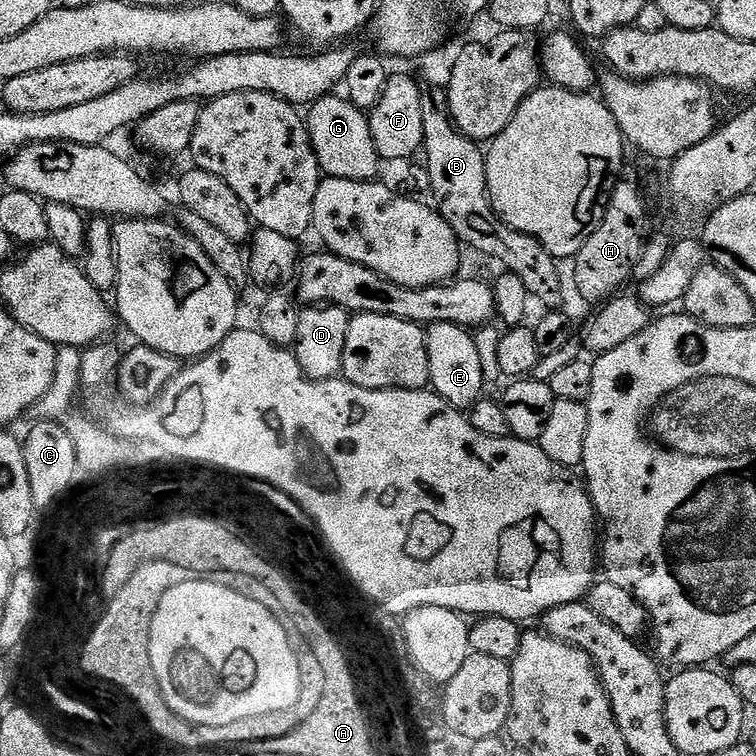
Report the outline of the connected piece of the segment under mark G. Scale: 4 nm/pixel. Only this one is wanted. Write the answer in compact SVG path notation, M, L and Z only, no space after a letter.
M340 94L324 96L307 109L306 123L324 176L351 180L376 180L379 177L382 161L370 134L365 109L354 107Z

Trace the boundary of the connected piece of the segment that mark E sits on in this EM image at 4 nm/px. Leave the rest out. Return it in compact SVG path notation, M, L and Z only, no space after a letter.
M435 320L427 325L426 354L428 355L428 382L431 391L461 410L471 409L485 395L486 381L482 374L482 361L478 359L478 342L475 335L461 324Z

